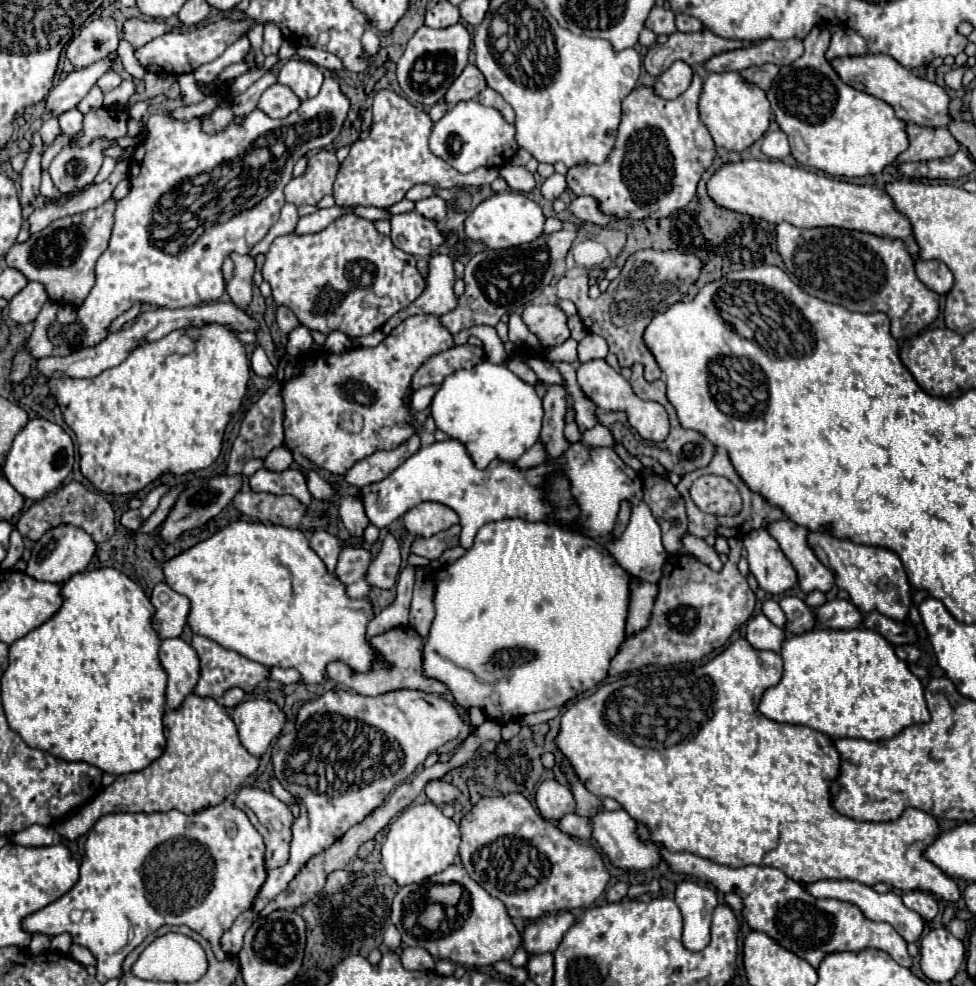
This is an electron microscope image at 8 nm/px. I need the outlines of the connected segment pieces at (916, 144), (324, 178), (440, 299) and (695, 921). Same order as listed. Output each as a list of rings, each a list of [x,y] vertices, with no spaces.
[[[906,123],[906,135],[910,147],[896,157],[894,165],[906,161],[930,161],[930,159],[952,157],[960,149],[958,141],[950,135],[948,129],[926,129],[914,123]]]
[[[318,151],[308,159],[308,167],[300,177],[294,177],[286,187],[284,195],[288,203],[316,205],[324,195],[332,193],[334,177],[338,173],[338,159],[334,151]]]
[[[432,255],[428,259],[428,273],[424,281],[426,281],[424,293],[382,325],[380,331],[384,335],[388,335],[396,325],[400,325],[410,315],[418,315],[418,313],[444,315],[458,305],[458,299],[452,291],[454,281],[456,281],[454,261],[448,255]]]
[[[690,881],[676,887],[676,903],[684,917],[682,943],[688,951],[702,951],[710,941],[712,911],[718,905],[716,891]]]

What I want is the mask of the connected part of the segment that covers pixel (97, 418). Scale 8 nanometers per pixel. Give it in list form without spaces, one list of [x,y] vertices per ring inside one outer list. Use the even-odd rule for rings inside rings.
[[[206,323],[204,327],[178,329],[178,331],[168,333],[166,337],[162,337],[158,341],[150,341],[150,343],[144,343],[140,347],[134,347],[120,365],[116,365],[112,369],[106,369],[98,377],[92,377],[92,379],[58,377],[58,379],[50,379],[48,385],[50,385],[50,393],[54,395],[60,411],[62,411],[62,417],[64,417],[66,425],[76,433],[76,439],[80,443],[80,471],[82,471],[82,475],[86,479],[90,479],[92,485],[98,491],[102,491],[102,493],[124,495],[124,493],[138,493],[140,489],[150,485],[154,479],[158,479],[162,473],[182,475],[182,473],[206,469],[208,465],[212,465],[216,461],[216,457],[220,455],[224,429],[226,429],[228,421],[232,419],[232,415],[242,405],[242,399],[244,399],[246,387],[248,387],[248,379],[250,379],[250,361],[246,357],[242,341],[238,341],[238,337],[234,337],[230,333],[230,329],[226,329],[224,325],[220,325],[220,323]]]

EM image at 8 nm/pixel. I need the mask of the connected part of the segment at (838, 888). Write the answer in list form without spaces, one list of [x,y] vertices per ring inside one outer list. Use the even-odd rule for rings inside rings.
[[[820,879],[820,881],[808,883],[806,891],[818,899],[838,899],[838,901],[856,905],[868,919],[890,923],[904,941],[918,941],[924,931],[924,919],[918,917],[918,913],[914,913],[912,909],[906,909],[906,905],[902,903],[902,897],[898,893],[890,891],[890,893],[882,895],[882,893],[876,893],[872,887],[862,885],[858,881],[850,881],[850,879]]]

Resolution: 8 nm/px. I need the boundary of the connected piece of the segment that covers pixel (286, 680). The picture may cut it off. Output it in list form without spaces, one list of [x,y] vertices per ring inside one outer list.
[[[272,667],[272,669],[270,669],[270,679],[280,681],[280,683],[284,683],[284,685],[290,685],[290,683],[298,683],[298,681],[300,681],[300,673],[298,673],[296,669]]]

